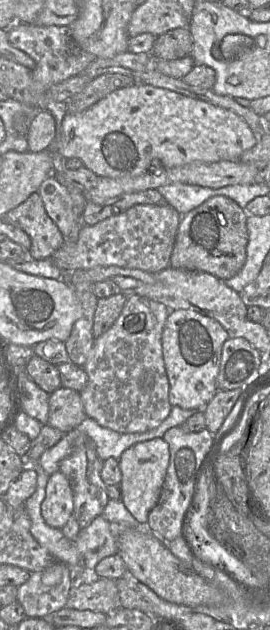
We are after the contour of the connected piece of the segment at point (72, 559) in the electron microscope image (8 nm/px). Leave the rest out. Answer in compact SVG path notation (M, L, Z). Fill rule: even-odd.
M30 461L27 468L31 468L37 473L36 490L24 504L31 522L30 532L40 546L45 548L55 561L61 561L68 566L70 570L71 586L79 586L84 583L87 577L92 577L96 565L103 558L118 553L116 527L100 515L86 528L80 529L74 540L66 538L62 533L62 529L48 526L41 515L41 503L45 498L46 484L49 475L44 471L39 461Z

